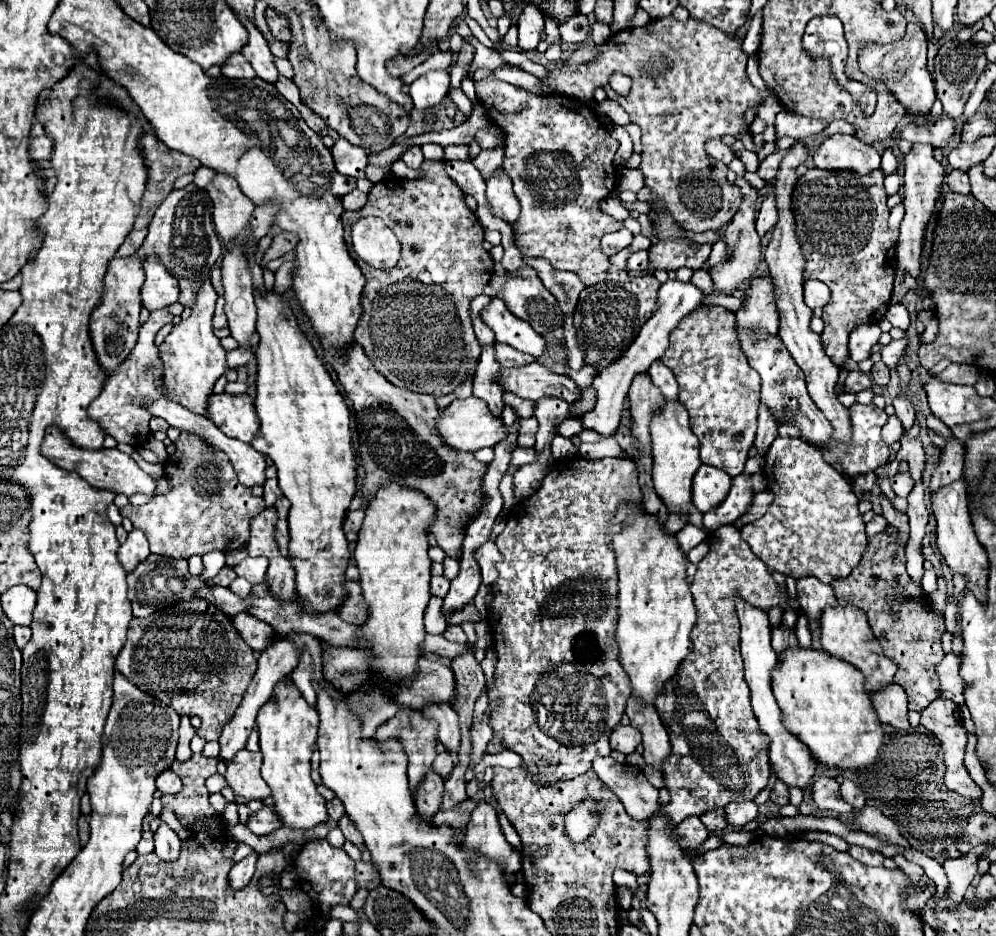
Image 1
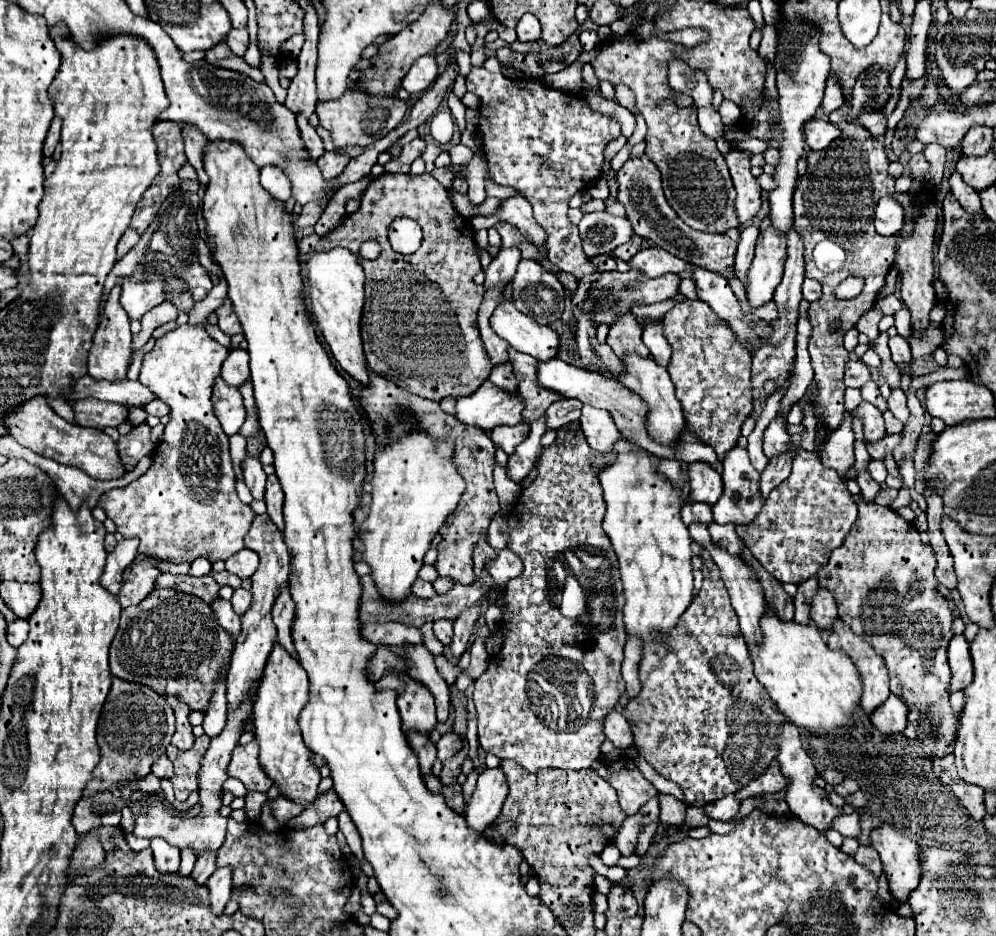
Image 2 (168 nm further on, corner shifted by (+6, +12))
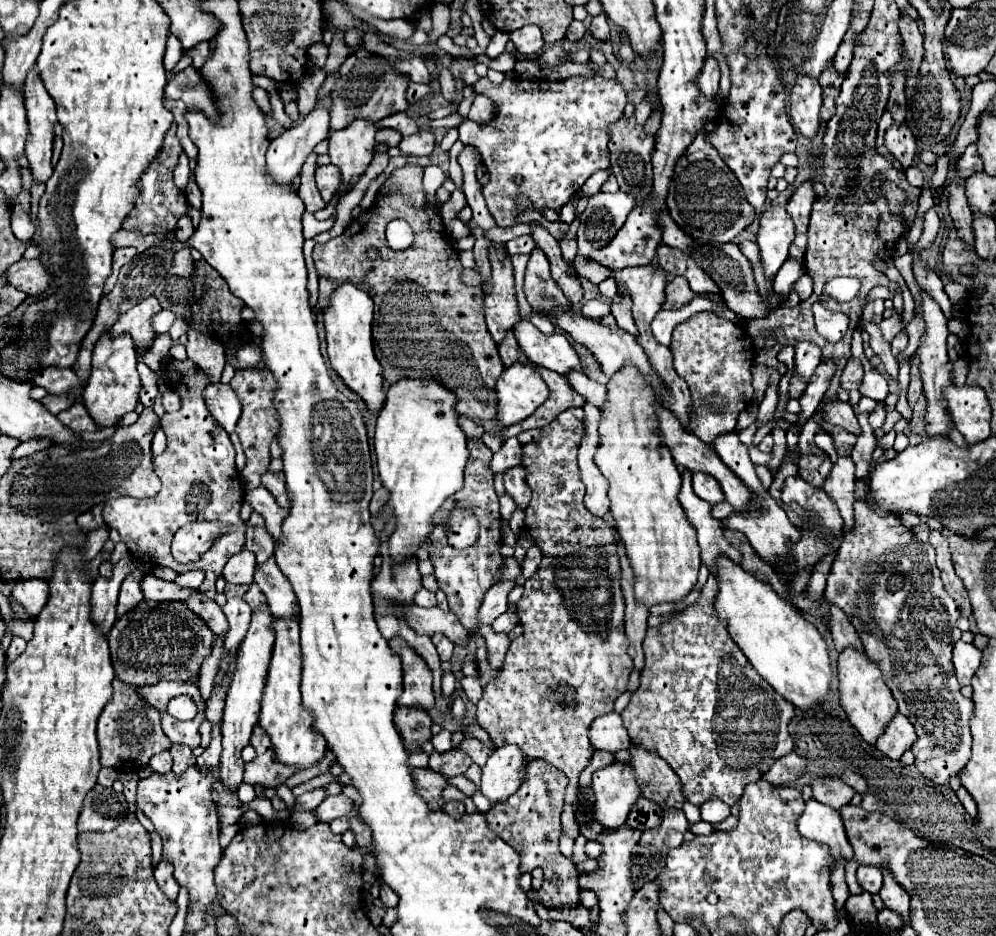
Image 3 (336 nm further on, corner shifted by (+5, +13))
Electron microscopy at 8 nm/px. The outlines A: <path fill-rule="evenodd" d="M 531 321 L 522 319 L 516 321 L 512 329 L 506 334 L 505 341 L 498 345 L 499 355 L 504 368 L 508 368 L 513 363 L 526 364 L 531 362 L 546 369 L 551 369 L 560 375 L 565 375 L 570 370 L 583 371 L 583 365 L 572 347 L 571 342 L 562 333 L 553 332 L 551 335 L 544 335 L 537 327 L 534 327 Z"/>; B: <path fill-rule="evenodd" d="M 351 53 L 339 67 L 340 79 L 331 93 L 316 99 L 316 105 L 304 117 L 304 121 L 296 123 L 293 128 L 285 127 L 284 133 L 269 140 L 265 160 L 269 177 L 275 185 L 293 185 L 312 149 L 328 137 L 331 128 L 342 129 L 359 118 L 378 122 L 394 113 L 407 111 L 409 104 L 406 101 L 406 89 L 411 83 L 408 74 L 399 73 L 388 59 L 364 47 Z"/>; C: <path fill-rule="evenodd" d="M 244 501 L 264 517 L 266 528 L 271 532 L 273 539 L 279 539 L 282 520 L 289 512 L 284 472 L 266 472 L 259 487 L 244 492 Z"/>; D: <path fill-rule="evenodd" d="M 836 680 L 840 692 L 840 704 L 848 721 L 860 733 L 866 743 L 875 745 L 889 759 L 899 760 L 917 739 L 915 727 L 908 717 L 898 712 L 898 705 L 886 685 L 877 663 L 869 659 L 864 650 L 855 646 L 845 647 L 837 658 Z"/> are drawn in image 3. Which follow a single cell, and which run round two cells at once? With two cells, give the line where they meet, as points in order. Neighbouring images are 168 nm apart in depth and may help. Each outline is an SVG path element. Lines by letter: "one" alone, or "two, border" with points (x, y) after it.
A: two, border (511, 329), (517, 345), (529, 361)
B: two, border (331, 91), (332, 101), (329, 119), (331, 127)
C: two, border (261, 483), (275, 501), (282, 508), (288, 510)
D: two, border (897, 711), (887, 722), (883, 731), (876, 739), (875, 744)

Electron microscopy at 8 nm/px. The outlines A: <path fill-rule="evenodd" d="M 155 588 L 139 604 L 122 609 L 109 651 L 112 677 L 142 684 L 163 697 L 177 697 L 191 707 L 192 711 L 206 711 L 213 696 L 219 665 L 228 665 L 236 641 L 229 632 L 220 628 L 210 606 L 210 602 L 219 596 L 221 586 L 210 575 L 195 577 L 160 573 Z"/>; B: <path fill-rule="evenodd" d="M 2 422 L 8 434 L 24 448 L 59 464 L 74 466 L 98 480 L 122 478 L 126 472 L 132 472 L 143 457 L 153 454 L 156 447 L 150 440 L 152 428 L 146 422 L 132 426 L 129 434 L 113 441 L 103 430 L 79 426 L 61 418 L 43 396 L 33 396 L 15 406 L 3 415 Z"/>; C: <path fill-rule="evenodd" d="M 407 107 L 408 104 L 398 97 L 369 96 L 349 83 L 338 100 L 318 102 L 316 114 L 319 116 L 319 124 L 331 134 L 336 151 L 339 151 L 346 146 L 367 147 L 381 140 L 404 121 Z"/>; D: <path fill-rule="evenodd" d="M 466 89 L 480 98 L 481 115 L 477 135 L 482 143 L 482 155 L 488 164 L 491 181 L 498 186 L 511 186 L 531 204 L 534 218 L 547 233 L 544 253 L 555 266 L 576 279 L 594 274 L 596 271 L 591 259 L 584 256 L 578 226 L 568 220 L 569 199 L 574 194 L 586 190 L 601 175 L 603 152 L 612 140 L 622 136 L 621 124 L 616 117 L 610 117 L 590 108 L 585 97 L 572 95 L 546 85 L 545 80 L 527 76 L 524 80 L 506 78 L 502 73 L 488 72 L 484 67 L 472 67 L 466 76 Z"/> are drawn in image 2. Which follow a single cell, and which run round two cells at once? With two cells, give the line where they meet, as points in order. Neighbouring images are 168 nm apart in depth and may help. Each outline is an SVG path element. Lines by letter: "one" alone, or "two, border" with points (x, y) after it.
A: two, border (156, 589), (171, 588), (182, 591), (195, 595), (209, 604)
B: two, border (116, 441), (116, 451), (125, 473)
C: one
D: one

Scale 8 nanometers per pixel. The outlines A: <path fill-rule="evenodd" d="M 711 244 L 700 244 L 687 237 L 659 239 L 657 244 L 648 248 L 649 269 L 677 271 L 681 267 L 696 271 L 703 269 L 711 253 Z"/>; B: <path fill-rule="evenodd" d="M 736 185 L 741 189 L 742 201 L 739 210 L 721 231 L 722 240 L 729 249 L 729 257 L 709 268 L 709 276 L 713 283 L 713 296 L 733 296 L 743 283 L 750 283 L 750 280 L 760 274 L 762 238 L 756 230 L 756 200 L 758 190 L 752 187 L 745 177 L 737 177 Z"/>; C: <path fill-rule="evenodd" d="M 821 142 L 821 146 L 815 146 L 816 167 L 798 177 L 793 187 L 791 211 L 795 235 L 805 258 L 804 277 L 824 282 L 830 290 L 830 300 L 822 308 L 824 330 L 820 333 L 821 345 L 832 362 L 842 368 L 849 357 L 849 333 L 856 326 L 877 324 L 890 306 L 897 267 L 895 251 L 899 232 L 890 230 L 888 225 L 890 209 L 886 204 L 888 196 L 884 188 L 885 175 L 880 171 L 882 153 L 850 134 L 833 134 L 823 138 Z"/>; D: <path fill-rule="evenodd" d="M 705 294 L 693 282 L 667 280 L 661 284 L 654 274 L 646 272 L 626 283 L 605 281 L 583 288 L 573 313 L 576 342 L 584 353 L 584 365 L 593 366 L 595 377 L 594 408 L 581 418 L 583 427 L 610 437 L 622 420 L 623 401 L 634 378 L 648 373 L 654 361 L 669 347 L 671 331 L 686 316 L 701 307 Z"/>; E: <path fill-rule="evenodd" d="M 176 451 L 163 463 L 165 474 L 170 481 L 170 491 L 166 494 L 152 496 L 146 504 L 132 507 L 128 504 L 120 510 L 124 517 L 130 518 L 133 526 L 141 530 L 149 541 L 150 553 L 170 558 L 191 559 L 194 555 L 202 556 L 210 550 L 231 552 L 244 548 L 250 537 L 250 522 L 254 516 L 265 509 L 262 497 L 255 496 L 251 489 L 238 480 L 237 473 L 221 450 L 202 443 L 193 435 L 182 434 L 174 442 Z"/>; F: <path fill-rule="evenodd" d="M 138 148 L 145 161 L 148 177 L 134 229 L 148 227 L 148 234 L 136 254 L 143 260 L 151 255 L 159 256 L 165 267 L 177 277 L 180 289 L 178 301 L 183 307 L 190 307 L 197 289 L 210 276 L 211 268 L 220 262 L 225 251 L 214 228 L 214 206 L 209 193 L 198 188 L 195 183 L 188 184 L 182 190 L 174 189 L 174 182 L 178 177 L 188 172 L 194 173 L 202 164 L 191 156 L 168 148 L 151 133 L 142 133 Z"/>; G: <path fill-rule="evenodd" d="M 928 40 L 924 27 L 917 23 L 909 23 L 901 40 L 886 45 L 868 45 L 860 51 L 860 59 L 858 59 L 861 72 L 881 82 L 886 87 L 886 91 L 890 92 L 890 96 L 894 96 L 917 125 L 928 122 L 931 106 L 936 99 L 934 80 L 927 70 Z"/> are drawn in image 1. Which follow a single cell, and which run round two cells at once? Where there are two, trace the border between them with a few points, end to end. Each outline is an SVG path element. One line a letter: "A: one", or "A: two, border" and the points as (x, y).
A: one
B: one
C: two, border (816, 167), (825, 170), (849, 170), (861, 176), (868, 175), (875, 170), (879, 171)
D: two, border (662, 285), (658, 288), (652, 314), (640, 327), (632, 343), (610, 366), (595, 375)
E: one
F: two, border (173, 188), (152, 214), (148, 226)
G: one

